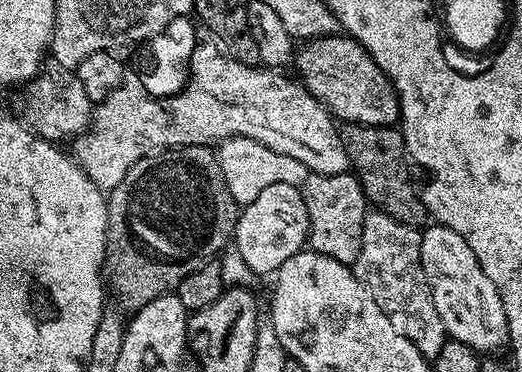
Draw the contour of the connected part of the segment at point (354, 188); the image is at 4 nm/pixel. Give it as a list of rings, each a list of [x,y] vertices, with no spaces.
[[[351,171],[337,175],[308,172],[301,188],[309,215],[307,239],[310,248],[321,255],[329,255],[329,259],[337,259],[343,265],[354,266],[361,251],[361,231],[369,212],[369,202],[359,178]]]

